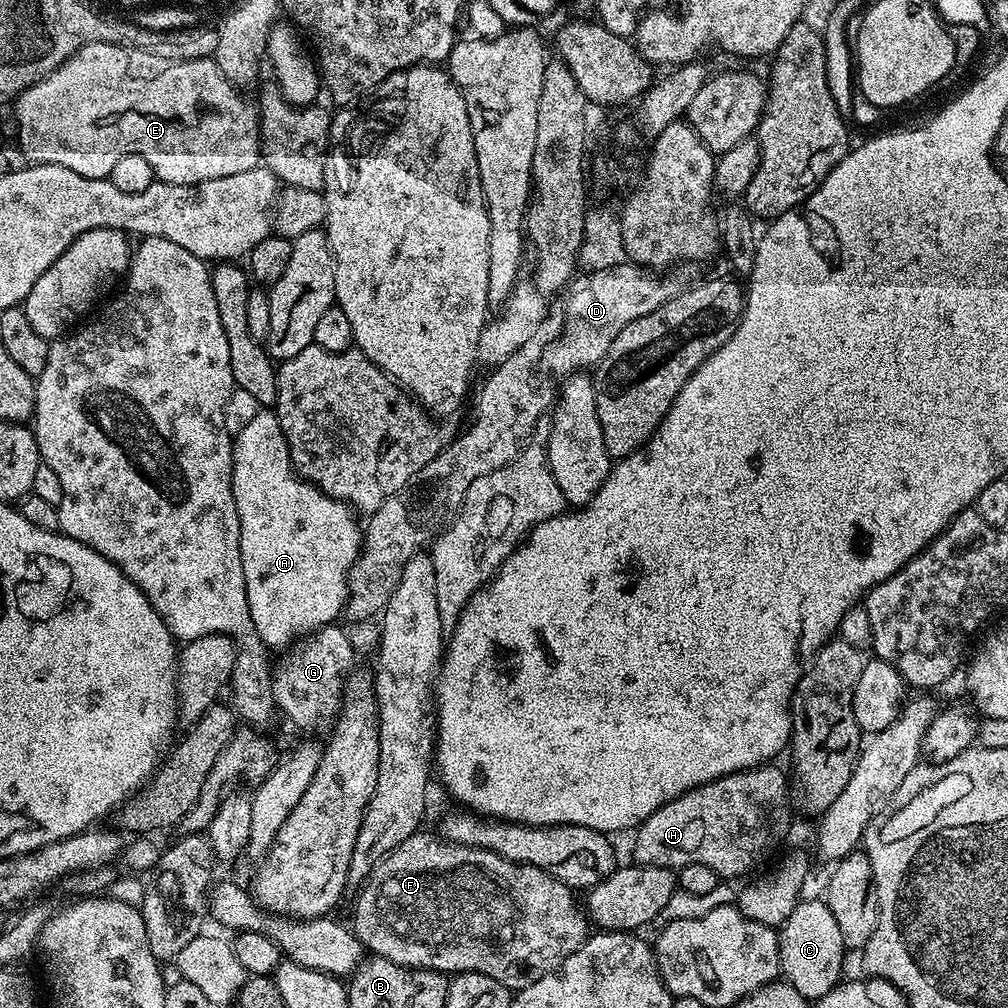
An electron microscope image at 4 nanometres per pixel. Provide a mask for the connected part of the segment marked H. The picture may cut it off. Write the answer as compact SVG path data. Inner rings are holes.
M769 762L761 764L758 768L745 768L742 772L734 774L726 774L717 780L706 782L702 786L698 786L694 790L690 790L686 794L682 794L678 798L674 798L670 802L666 802L658 810L654 810L654 814L650 814L650 818L646 818L640 827L635 829L634 836L636 841L632 844L631 859L638 864L663 864L665 866L683 866L686 864L701 864L702 866L710 866L710 870L716 872L717 877L732 878L728 876L744 876L751 868L756 868L780 843L784 840L784 835L788 832L788 792L790 796L790 780L780 768L775 768L775 763Z

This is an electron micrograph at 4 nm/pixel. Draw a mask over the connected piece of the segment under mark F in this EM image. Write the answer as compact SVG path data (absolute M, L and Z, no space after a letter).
M421 830L415 836L406 838L406 842L402 842L389 856L384 857L378 875L369 876L359 892L360 897L357 898L356 905L352 908L350 927L356 933L361 945L371 955L381 956L390 962L401 964L404 968L428 968L431 972L443 972L445 974L458 972L486 974L490 978L502 982L510 990L519 990L530 986L548 972L556 971L560 963L570 954L574 954L574 950L578 950L578 946L582 946L590 935L590 921L585 909L581 905L580 908L576 905L576 900L572 897L575 896L573 889L568 888L549 872L543 872L538 870L536 866L529 864L515 864L498 854L494 854L489 848L467 848L461 844L450 844L439 835L433 834L431 836L427 830Z

